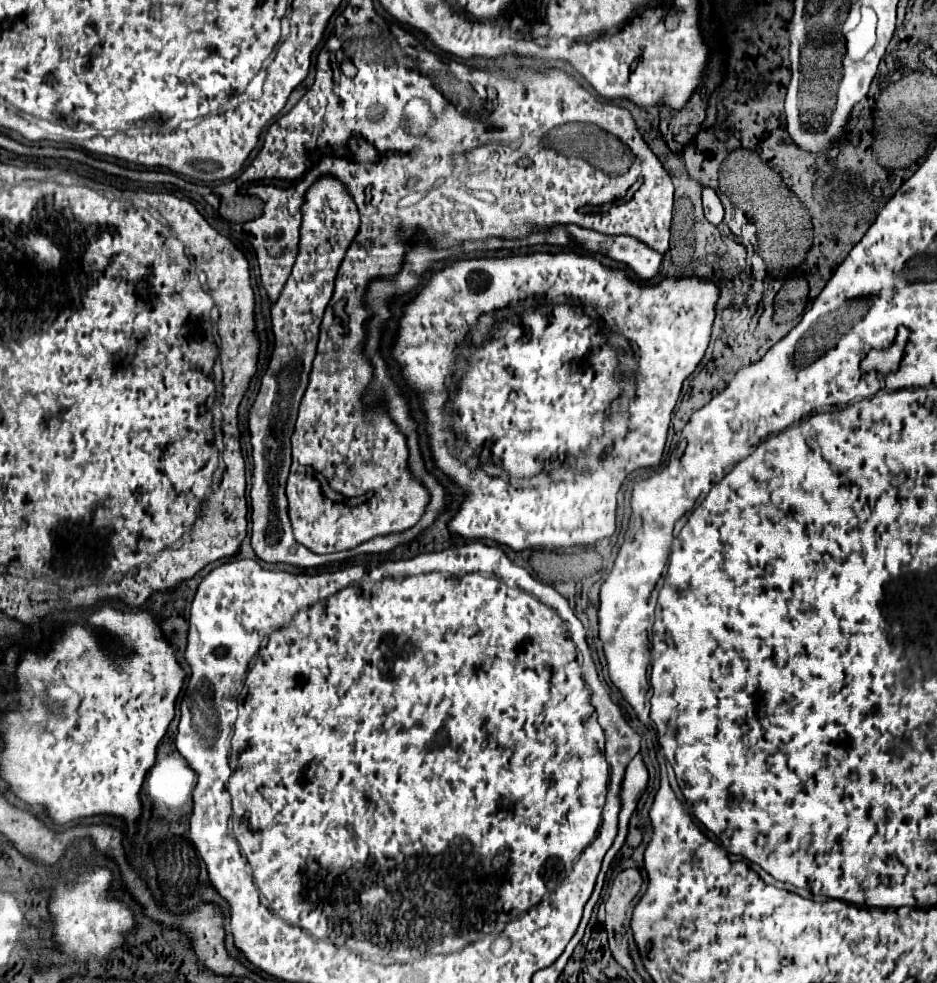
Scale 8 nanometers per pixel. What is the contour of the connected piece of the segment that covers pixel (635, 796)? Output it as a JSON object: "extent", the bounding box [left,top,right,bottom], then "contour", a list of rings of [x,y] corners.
{"extent":[604,755,648,871],"contour":[[[636,755],[628,767],[626,767],[626,773],[624,773],[624,779],[622,779],[622,785],[620,785],[620,801],[622,801],[622,807],[620,807],[620,823],[618,823],[618,835],[614,839],[614,845],[610,847],[610,851],[606,853],[604,857],[604,871],[606,867],[610,865],[610,861],[614,859],[614,855],[620,851],[620,847],[624,845],[624,839],[626,839],[626,833],[628,833],[628,821],[636,809],[636,803],[642,795],[642,791],[646,789],[646,783],[648,783],[648,771],[642,763],[642,757]]]}

